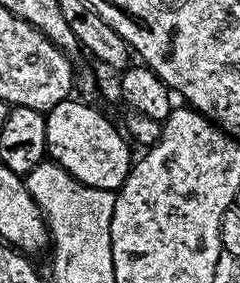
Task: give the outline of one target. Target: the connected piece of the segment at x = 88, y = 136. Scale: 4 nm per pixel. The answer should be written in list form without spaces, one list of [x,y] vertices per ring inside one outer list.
[[[70,96],[65,102],[54,104],[44,115],[46,120],[47,157],[57,166],[90,188],[117,191],[134,163],[133,147],[129,139],[100,110],[87,106],[84,102],[75,102]]]

